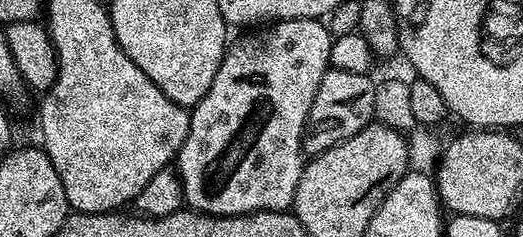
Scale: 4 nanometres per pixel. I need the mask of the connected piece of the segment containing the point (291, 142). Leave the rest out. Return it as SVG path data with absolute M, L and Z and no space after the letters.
M281 19L278 23L241 35L244 36L237 43L232 41L227 44L224 60L222 65L218 65L218 73L214 73L214 81L210 84L206 97L202 97L202 101L191 108L186 141L180 146L174 160L180 185L184 190L185 204L191 210L202 211L206 215L253 215L255 211L286 211L291 208L306 162L304 133L308 125L310 105L314 105L314 97L318 94L318 85L322 85L322 77L330 70L330 49L334 36L320 19Z

